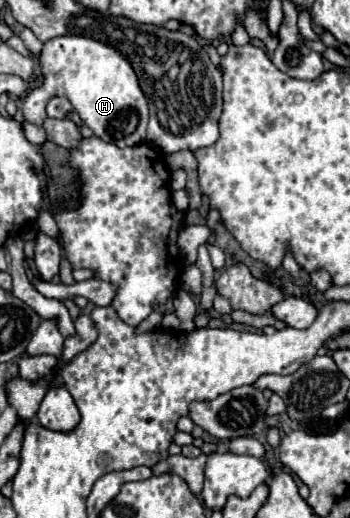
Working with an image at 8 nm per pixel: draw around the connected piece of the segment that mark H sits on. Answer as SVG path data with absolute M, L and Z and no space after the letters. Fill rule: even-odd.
M80 35L54 37L50 41L46 41L44 47L42 47L40 69L44 73L42 87L34 89L22 103L22 113L24 113L26 121L30 121L34 125L42 125L46 103L52 97L62 95L62 97L66 97L72 103L72 107L80 115L80 119L102 141L114 143L118 147L132 147L132 145L140 145L140 143L146 141L146 125L148 125L148 103L146 103L146 97L144 97L144 93L142 93L142 89L138 85L138 77L136 77L134 69L130 67L130 63L114 47L104 45L100 41L94 41L90 37L80 37Z

